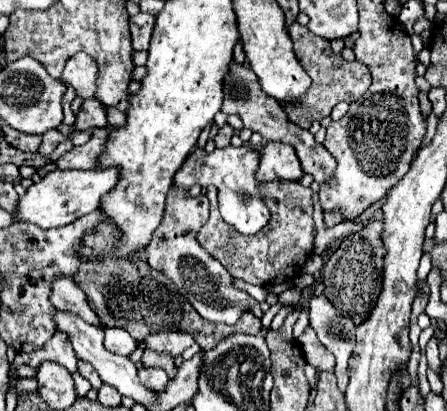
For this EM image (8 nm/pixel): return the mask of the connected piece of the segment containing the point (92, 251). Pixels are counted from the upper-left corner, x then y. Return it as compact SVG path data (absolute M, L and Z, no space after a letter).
M98 222L94 230L86 232L82 238L82 248L78 250L82 264L72 276L72 280L84 290L88 306L96 312L102 328L122 328L138 342L152 332L188 332L202 350L214 348L216 342L232 332L260 332L262 322L252 312L244 312L234 326L206 322L188 304L188 300L184 300L184 296L172 288L172 282L164 280L164 276L150 268L148 262L140 260L138 256L132 260L132 264L128 264L128 260L116 260L114 256L100 256L102 252L108 252L112 244L116 244L116 230L108 222Z

